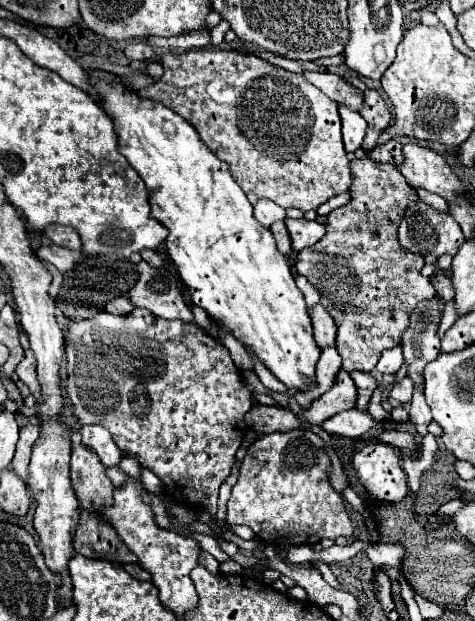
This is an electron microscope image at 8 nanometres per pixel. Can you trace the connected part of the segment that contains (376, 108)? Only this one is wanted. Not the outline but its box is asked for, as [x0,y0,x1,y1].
[361,90,391,152]

